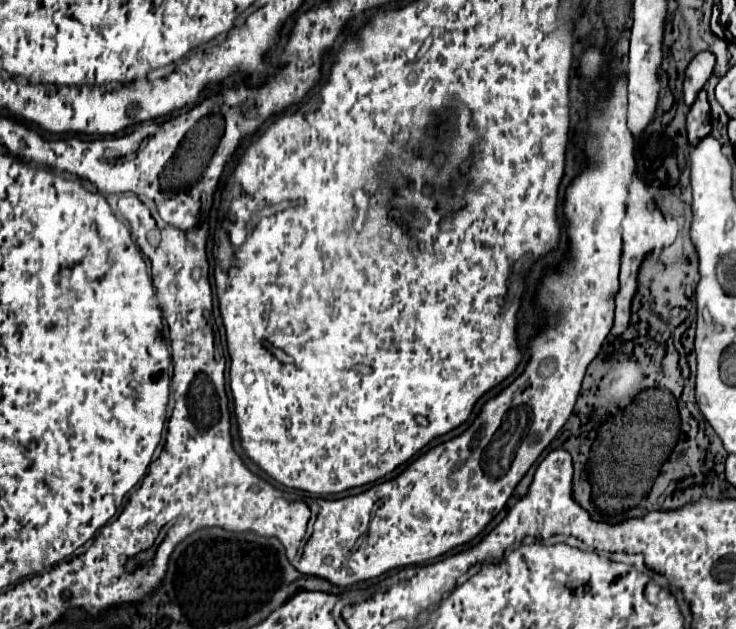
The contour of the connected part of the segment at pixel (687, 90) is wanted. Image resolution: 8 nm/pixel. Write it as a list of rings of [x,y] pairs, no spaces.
[[[710,51],[698,53],[684,73],[684,103],[690,107],[696,101],[696,95],[706,85],[714,69],[714,55]]]

